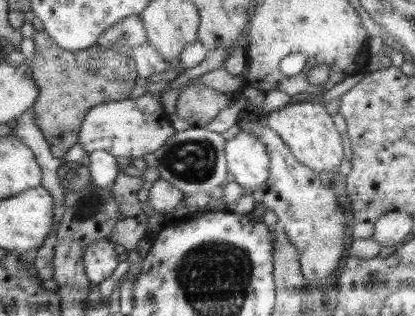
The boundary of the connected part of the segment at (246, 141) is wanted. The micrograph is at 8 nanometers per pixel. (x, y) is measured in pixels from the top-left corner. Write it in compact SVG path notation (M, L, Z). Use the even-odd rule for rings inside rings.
M241 129L234 138L225 143L225 158L227 159L227 171L234 175L235 183L251 192L263 189L270 175L270 159L266 145L260 138L248 130Z

